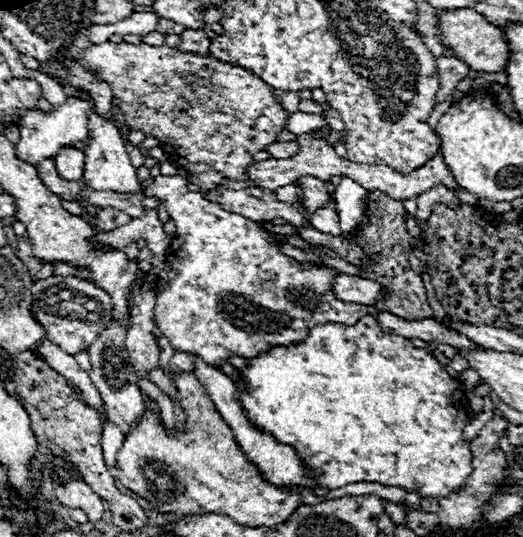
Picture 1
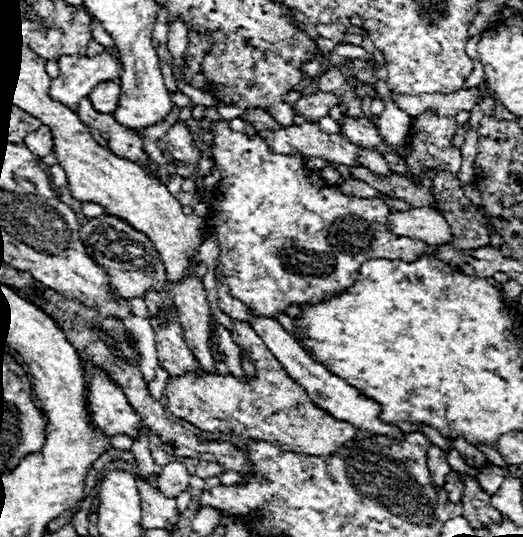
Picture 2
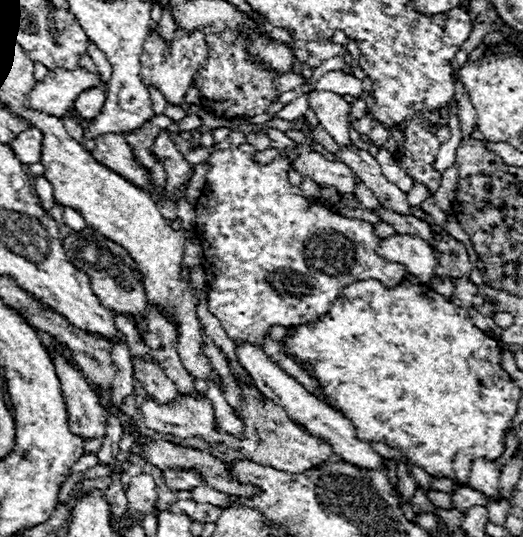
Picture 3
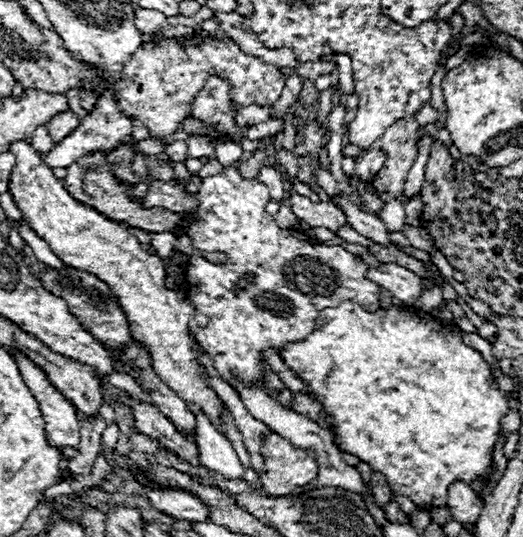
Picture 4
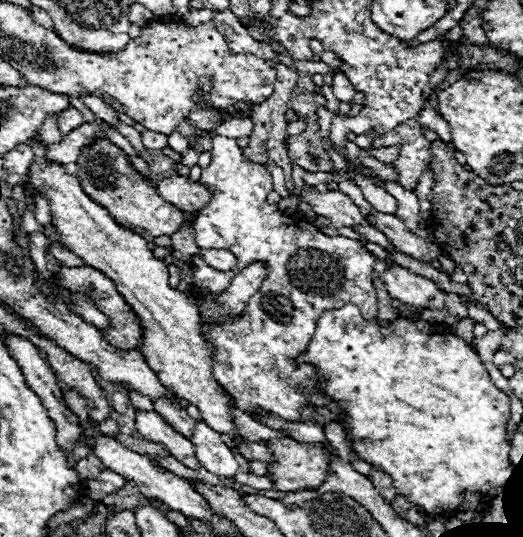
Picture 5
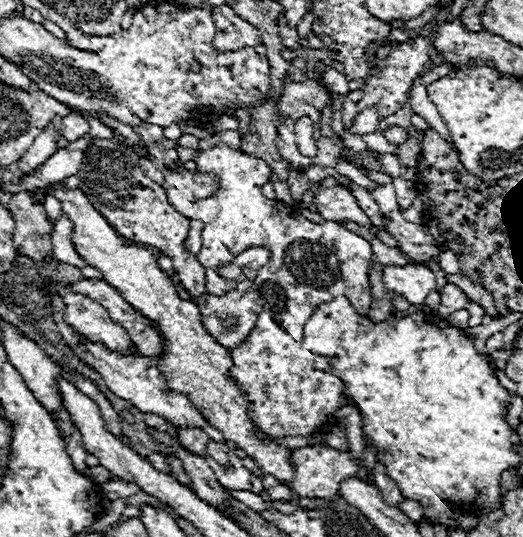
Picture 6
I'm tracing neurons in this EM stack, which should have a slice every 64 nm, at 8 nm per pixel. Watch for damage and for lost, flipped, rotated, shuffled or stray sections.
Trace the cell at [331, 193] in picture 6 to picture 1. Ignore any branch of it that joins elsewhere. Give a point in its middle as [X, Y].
[259, 204]

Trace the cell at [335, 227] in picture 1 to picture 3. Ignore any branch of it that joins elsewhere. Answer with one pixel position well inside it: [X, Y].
[366, 198]

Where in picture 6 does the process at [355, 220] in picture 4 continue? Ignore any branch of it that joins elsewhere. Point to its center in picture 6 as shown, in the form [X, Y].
[414, 241]

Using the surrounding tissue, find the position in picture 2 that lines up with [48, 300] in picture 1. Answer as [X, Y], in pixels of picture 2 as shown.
[94, 241]

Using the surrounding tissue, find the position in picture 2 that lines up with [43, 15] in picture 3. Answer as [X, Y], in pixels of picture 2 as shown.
[54, 9]

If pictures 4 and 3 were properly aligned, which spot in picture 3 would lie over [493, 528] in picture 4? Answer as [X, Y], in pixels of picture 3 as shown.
[518, 510]

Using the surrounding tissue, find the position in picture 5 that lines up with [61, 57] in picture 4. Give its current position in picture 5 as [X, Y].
[59, 58]

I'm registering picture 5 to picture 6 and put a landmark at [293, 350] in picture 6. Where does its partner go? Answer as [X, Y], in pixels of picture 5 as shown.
[286, 341]

